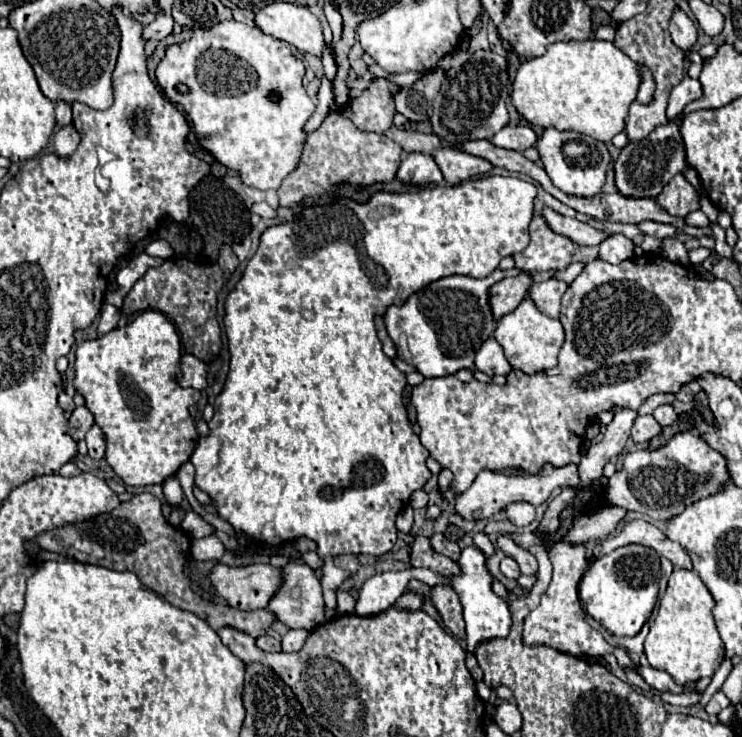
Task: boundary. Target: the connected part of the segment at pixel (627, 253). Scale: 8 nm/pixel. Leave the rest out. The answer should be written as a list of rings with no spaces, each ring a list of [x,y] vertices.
[[[621,233],[609,235],[599,245],[599,259],[609,261],[609,263],[621,263],[625,259],[631,259],[633,255],[635,255],[635,243]]]

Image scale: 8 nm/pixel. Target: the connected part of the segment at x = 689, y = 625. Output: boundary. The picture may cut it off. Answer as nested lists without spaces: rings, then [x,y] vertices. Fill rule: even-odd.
[[[675,569],[669,577],[667,591],[659,603],[655,621],[645,639],[645,655],[653,669],[667,671],[677,683],[699,681],[701,677],[713,677],[725,657],[725,647],[713,619],[713,597],[705,583],[701,583],[695,571]]]

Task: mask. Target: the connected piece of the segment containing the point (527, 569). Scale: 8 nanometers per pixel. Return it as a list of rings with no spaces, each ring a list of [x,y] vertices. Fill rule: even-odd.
[[[499,537],[497,539],[497,547],[503,549],[509,557],[513,557],[517,561],[517,565],[521,567],[523,575],[535,575],[537,573],[537,561],[535,561],[535,557],[527,549],[515,545],[509,537]]]

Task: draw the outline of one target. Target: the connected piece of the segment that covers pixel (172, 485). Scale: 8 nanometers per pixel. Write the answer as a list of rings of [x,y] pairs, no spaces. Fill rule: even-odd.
[[[169,477],[169,479],[163,483],[163,493],[165,493],[167,501],[169,501],[173,507],[177,507],[179,501],[181,501],[181,497],[183,497],[183,489],[181,489],[181,485],[179,485],[179,479],[177,479],[177,477]]]

